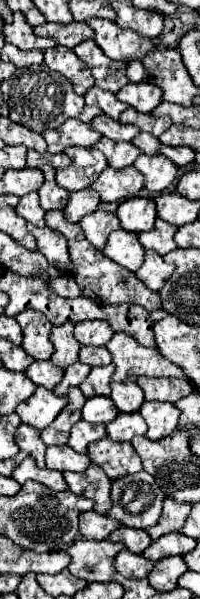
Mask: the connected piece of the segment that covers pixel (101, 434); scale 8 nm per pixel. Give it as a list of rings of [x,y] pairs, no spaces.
[[[82,419],[72,427],[72,435],[70,435],[68,445],[72,449],[76,449],[78,453],[86,453],[86,447],[92,441],[98,441],[98,439],[104,439],[104,437],[106,437],[104,425],[94,425],[94,423],[88,423],[88,421]]]

